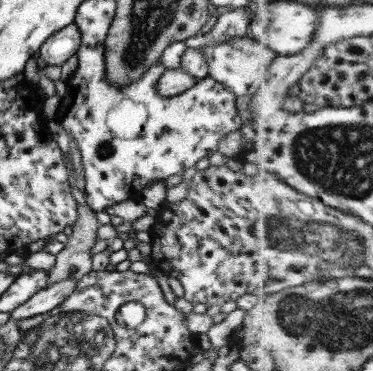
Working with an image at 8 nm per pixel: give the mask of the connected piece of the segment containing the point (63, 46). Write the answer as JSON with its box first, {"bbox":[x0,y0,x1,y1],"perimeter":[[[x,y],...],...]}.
{"bbox":[38,25,80,66],"perimeter":[[[65,25],[43,41],[38,50],[44,64],[59,66],[76,53],[80,45],[77,25]]]}

